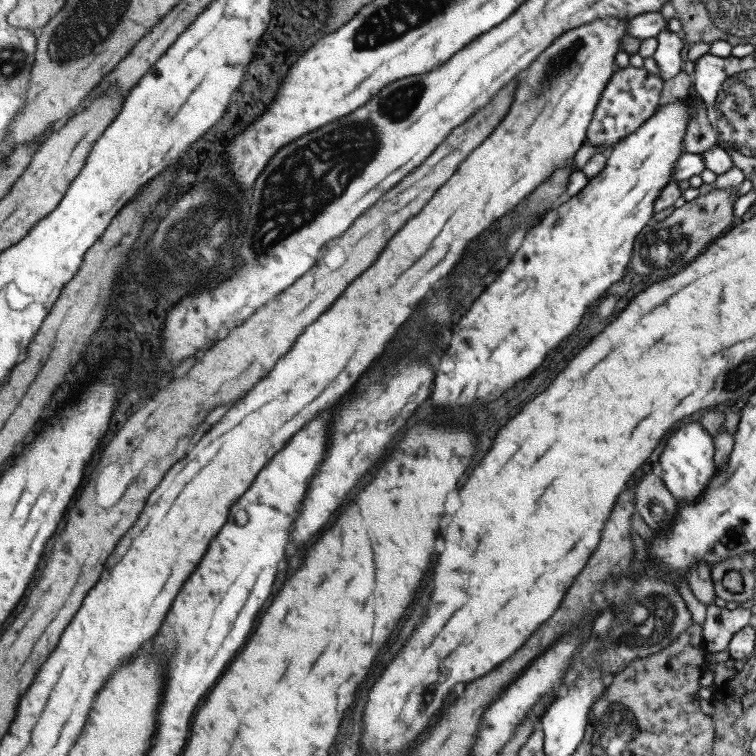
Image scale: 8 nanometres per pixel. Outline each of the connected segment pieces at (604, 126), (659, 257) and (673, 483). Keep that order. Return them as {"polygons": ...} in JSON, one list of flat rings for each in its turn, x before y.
{"polygons":[[[631,65,616,70,609,77,602,90,598,103,586,128,586,138,589,144,596,146,613,146,624,136,635,132,656,110,662,89,662,80,647,73,643,67]],[[713,187,705,195,685,201,681,207,674,209,671,214,661,221,650,220,634,236,631,253,631,270,635,274,651,276,655,282,665,280,677,272,681,272,693,258,702,252,721,232,729,230,735,222,733,203,737,187,720,189]],[[697,422,687,423,679,427,675,432,671,433,665,447,659,455,658,461,661,467,661,481,665,488,671,493,675,500,697,500,705,493,709,479,713,477,716,466,713,462,714,446,712,436]]]}

